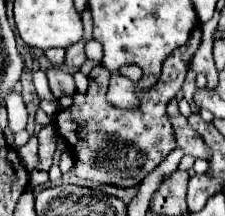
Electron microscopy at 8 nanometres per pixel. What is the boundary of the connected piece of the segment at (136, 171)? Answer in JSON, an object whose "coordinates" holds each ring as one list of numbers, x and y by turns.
{"coordinates":[[197,25,185,43,185,47,175,49,167,61,163,63,163,73,159,79,159,85,153,91,141,93,143,95,143,107,135,113,121,113,121,109,113,109,107,99,107,85,111,73,105,67,95,67,89,73,89,89,87,89,87,101,81,107,67,107,57,111,53,119,55,131,65,139,73,153,73,171,77,177,91,179,103,185,115,185,115,187,137,187,145,179,147,173,151,173,157,163,161,163,175,147,175,135,173,127,169,123,169,117,165,113,165,107,169,99,173,99,185,81,189,61,193,59,195,51,201,45,201,25]]}

